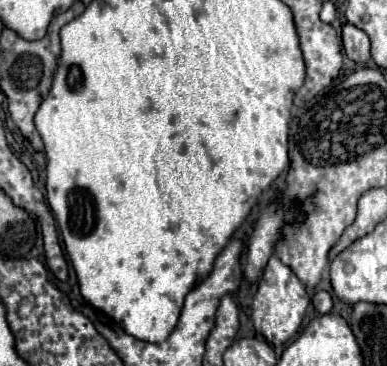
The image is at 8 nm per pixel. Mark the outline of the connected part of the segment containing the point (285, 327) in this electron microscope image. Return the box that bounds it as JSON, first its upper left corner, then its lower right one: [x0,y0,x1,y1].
[251,256,311,346]

